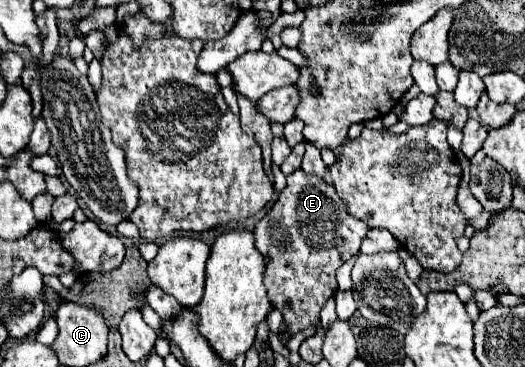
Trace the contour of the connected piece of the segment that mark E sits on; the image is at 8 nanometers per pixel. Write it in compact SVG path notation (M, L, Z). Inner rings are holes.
M297 169L287 175L285 189L255 225L255 245L267 257L263 283L273 309L281 311L285 335L293 337L307 327L319 325L323 305L337 293L335 271L355 253L369 227L351 217L347 203L325 179Z

